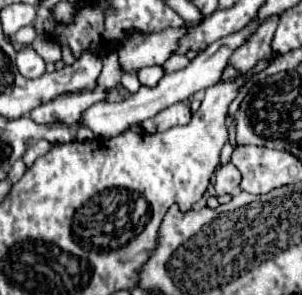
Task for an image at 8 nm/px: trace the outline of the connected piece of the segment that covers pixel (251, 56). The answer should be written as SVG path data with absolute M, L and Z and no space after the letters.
M269 18L267 22L263 22L257 28L257 32L251 36L251 40L245 46L235 50L235 54L231 58L231 66L239 74L249 74L259 60L271 60L273 58L271 40L273 40L273 32L277 28L277 20L279 18Z

